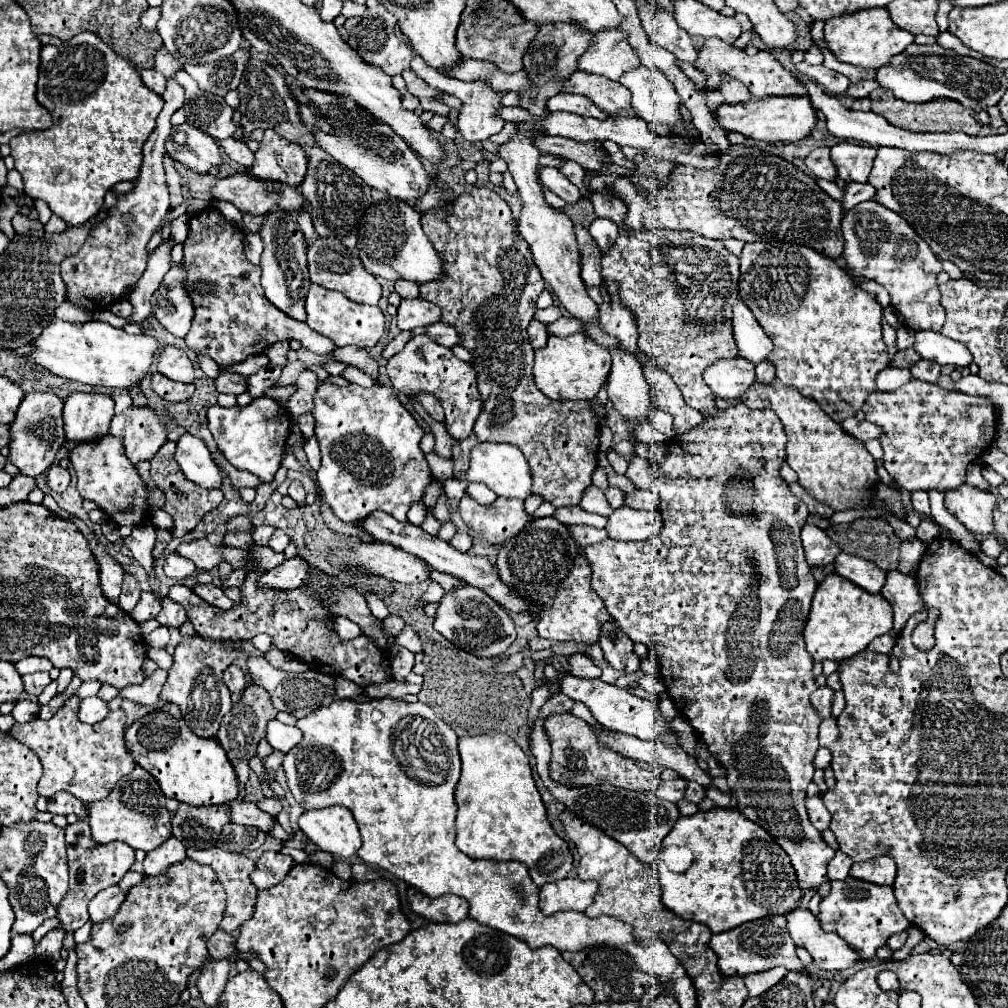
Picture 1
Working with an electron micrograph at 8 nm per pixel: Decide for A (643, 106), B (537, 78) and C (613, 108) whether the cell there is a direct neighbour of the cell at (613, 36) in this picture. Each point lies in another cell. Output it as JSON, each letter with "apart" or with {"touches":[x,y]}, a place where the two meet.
{"A":{"touches":[628,71]},"B":{"touches":[584,51]},"C":{"touches":[597,74]}}

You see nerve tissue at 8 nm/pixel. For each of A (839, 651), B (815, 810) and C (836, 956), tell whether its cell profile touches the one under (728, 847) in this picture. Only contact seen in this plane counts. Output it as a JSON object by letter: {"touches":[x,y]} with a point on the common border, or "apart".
{"A":"apart","B":"apart","C":{"touches":[791,911]}}

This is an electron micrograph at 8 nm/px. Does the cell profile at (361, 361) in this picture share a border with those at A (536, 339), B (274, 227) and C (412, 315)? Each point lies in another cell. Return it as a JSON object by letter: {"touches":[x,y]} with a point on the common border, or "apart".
{"A":"apart","B":"apart","C":"apart"}

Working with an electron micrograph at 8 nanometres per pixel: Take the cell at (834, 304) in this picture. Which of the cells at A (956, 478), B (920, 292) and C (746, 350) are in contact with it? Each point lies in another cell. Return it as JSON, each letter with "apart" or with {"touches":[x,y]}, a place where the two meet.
{"A":{"touches":[867,398]},"B":{"touches":[850,277]},"C":{"touches":[759,325]}}

